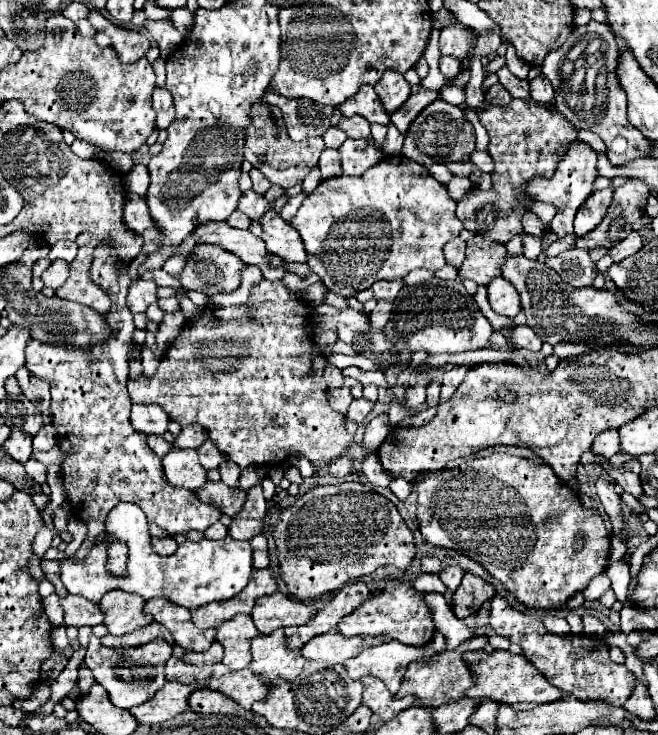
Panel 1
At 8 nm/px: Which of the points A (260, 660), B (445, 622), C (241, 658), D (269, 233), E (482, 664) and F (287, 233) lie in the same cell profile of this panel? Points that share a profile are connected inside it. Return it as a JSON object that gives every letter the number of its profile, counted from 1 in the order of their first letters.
{"A":1,"B":2,"C":3,"D":4,"E":5,"F":4}

